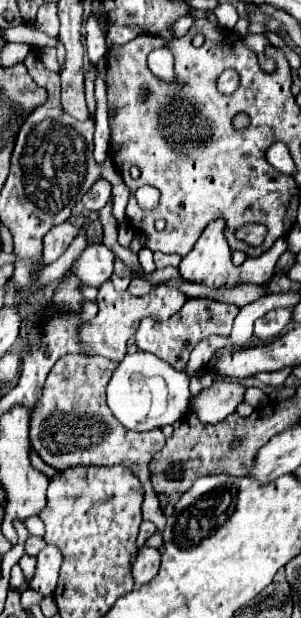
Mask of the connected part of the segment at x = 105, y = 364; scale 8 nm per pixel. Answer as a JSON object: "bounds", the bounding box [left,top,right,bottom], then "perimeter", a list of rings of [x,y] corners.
{"bounds":[31,355,165,531],"perimeter":[[[65,355],[61,357],[43,387],[33,415],[31,415],[31,441],[37,455],[53,469],[65,469],[69,465],[125,465],[141,481],[145,489],[143,519],[153,521],[161,531],[165,527],[165,515],[161,513],[157,493],[149,481],[149,461],[165,445],[161,429],[145,433],[125,429],[105,401],[105,385],[113,375],[117,363],[105,357]]]}

